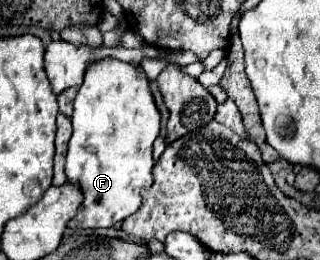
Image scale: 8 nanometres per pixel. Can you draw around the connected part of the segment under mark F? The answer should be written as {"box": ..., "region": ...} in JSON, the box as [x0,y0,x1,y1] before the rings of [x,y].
{"box":[66,59,160,229],"region":[[[102,59],[92,65],[74,99],[72,137],[68,141],[66,177],[78,185],[84,201],[74,217],[80,229],[112,227],[142,205],[142,191],[152,185],[152,143],[160,133],[160,113],[140,65]]]}

